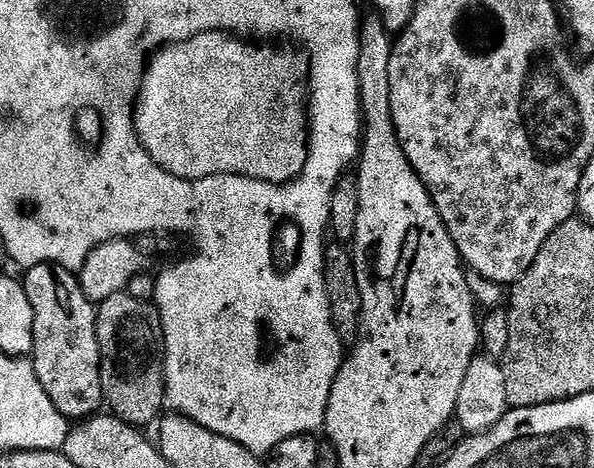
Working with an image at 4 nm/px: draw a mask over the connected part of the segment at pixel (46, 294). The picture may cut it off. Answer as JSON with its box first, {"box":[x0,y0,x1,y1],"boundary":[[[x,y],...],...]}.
{"box":[21,263,104,421],"boundary":[[[55,263],[28,267],[24,275],[27,276],[22,276],[21,282],[29,297],[29,305],[33,305],[33,349],[29,358],[35,364],[41,389],[49,393],[49,401],[57,405],[57,413],[61,413],[69,421],[82,421],[100,414],[104,402],[101,389],[101,349],[95,328],[96,304],[85,297],[78,274]]]}

